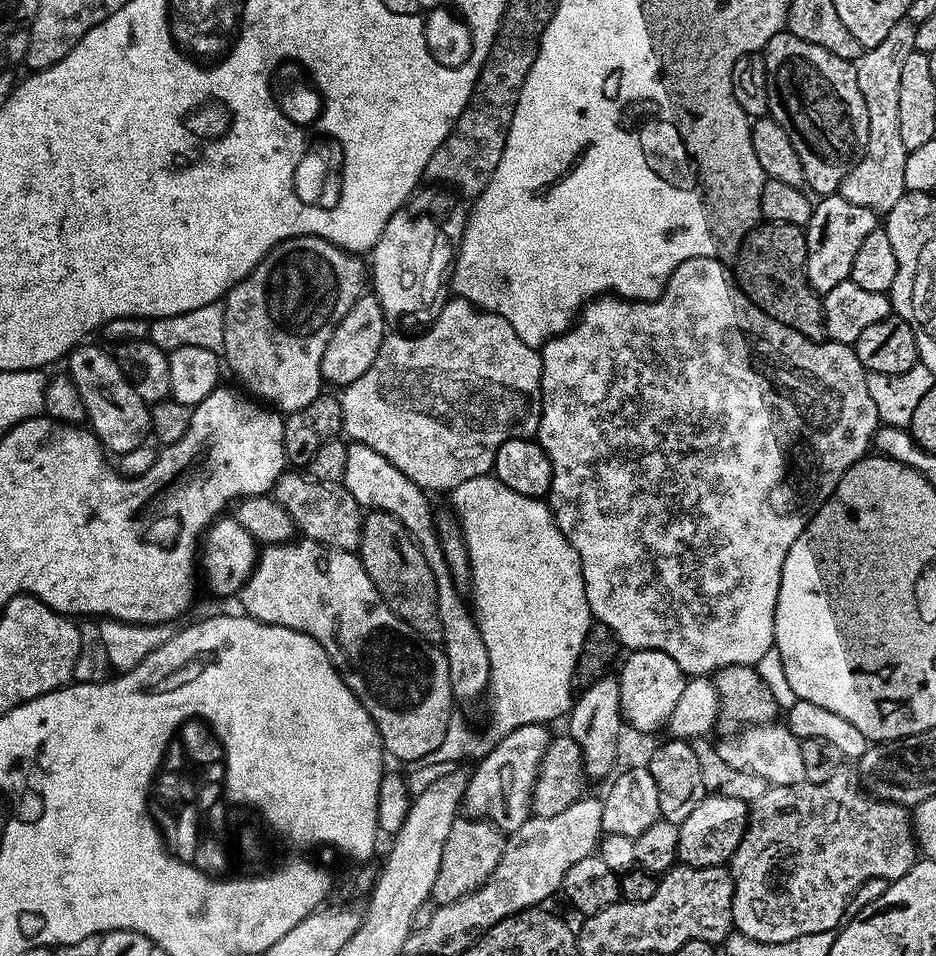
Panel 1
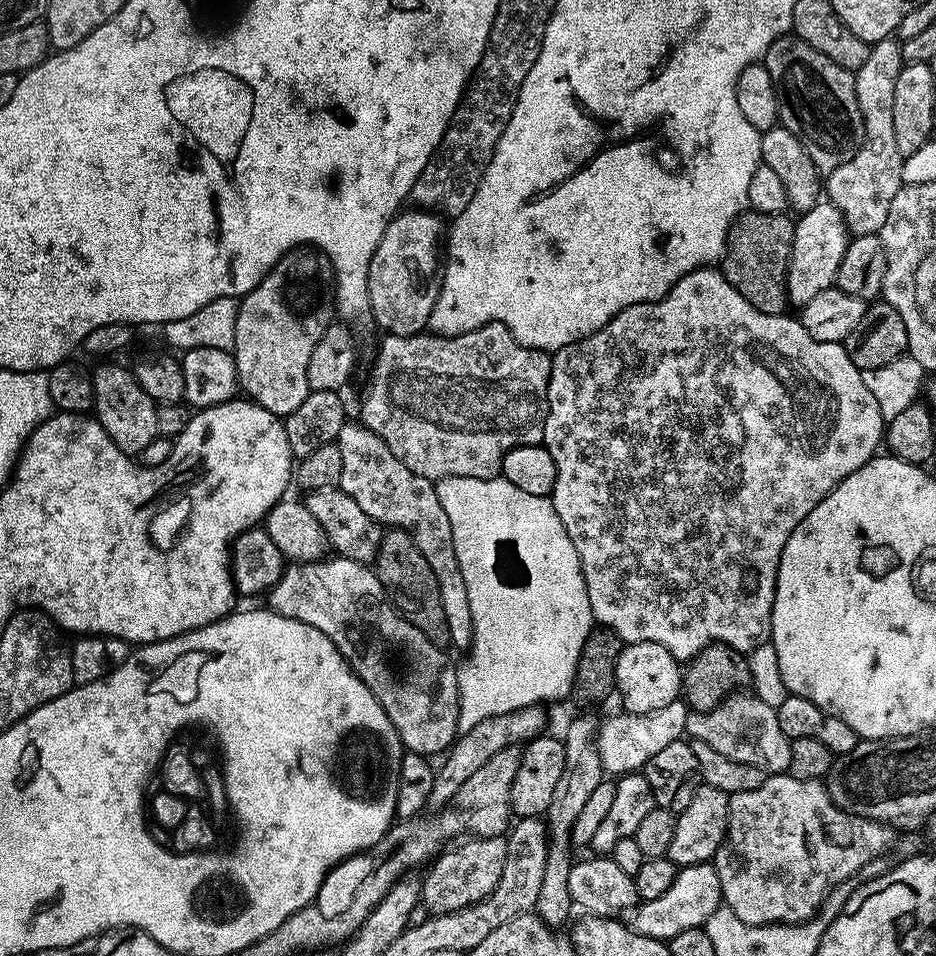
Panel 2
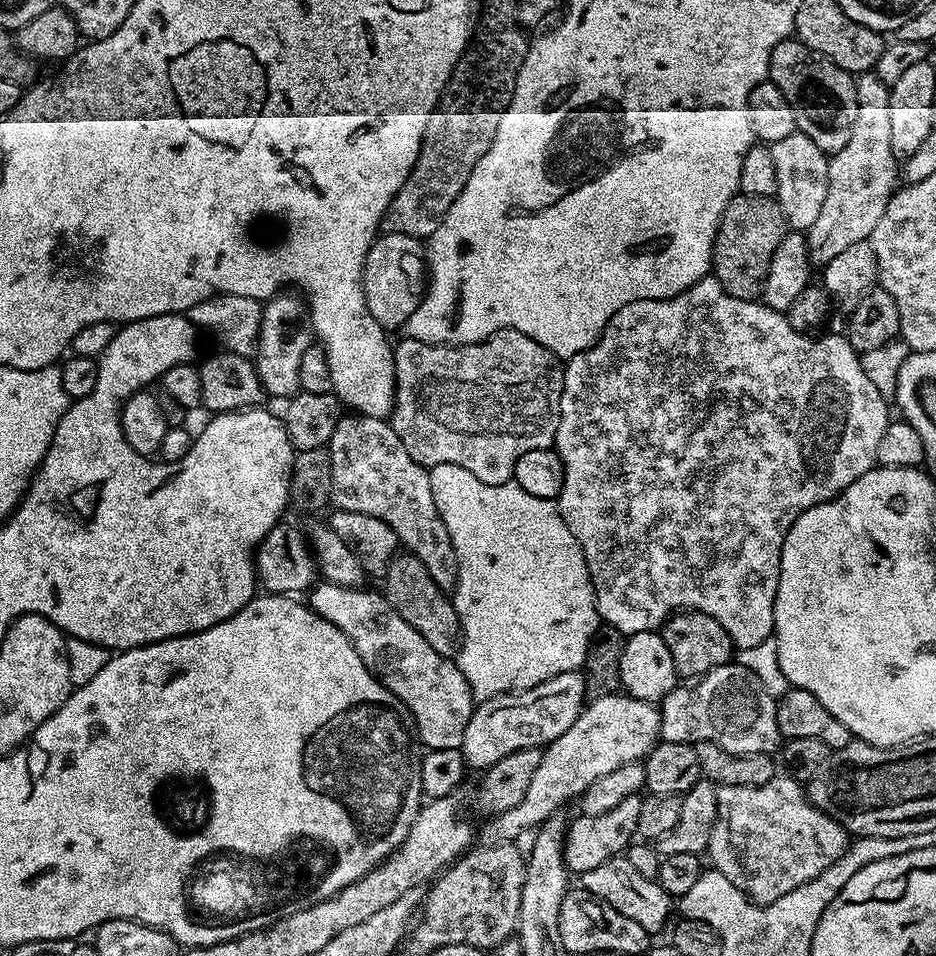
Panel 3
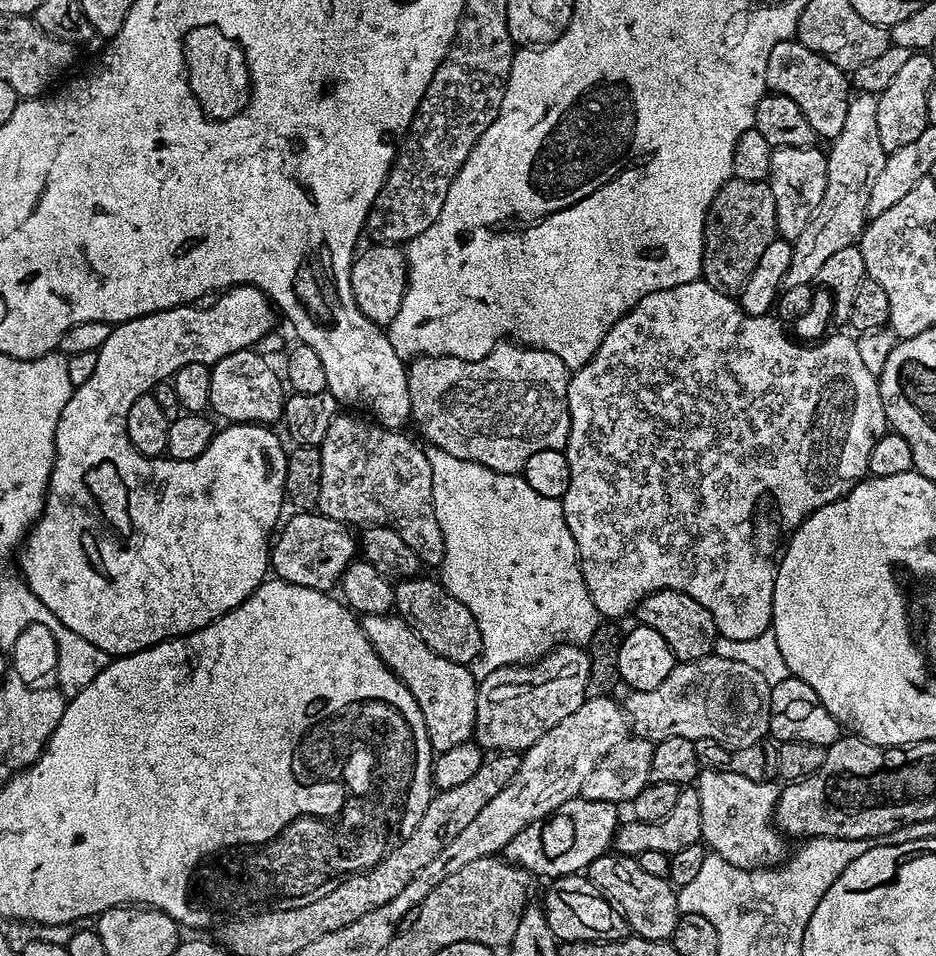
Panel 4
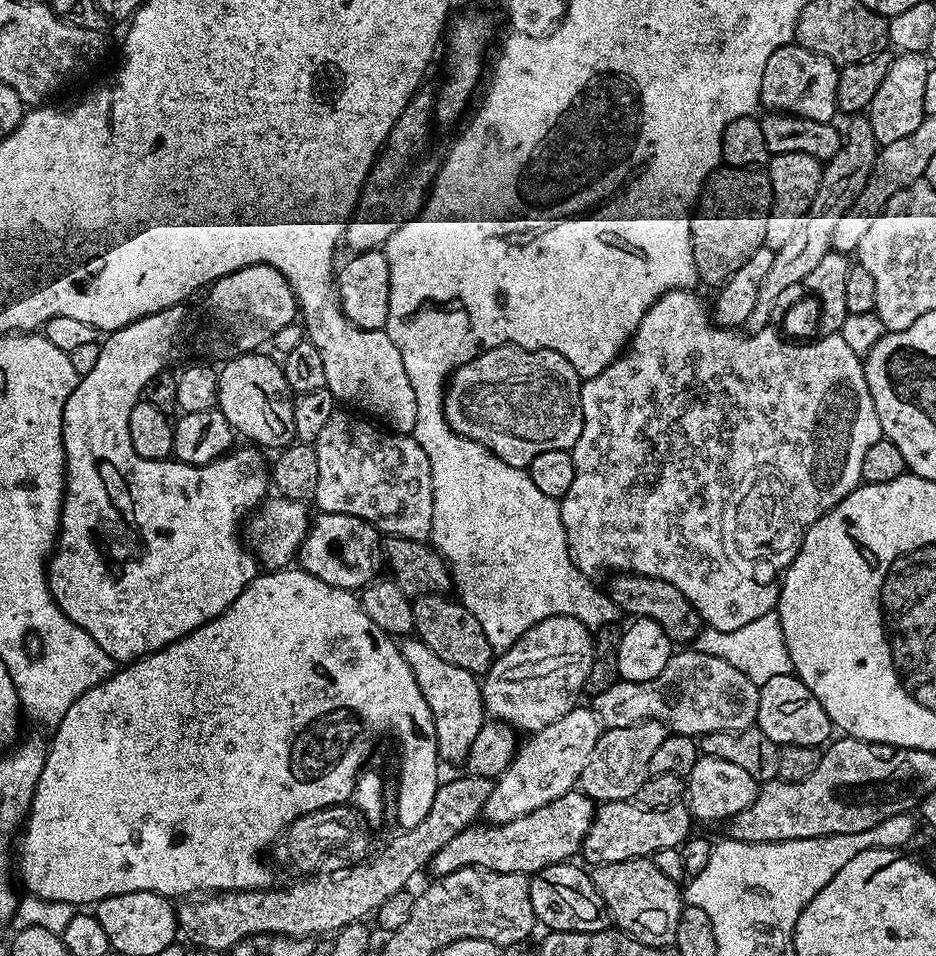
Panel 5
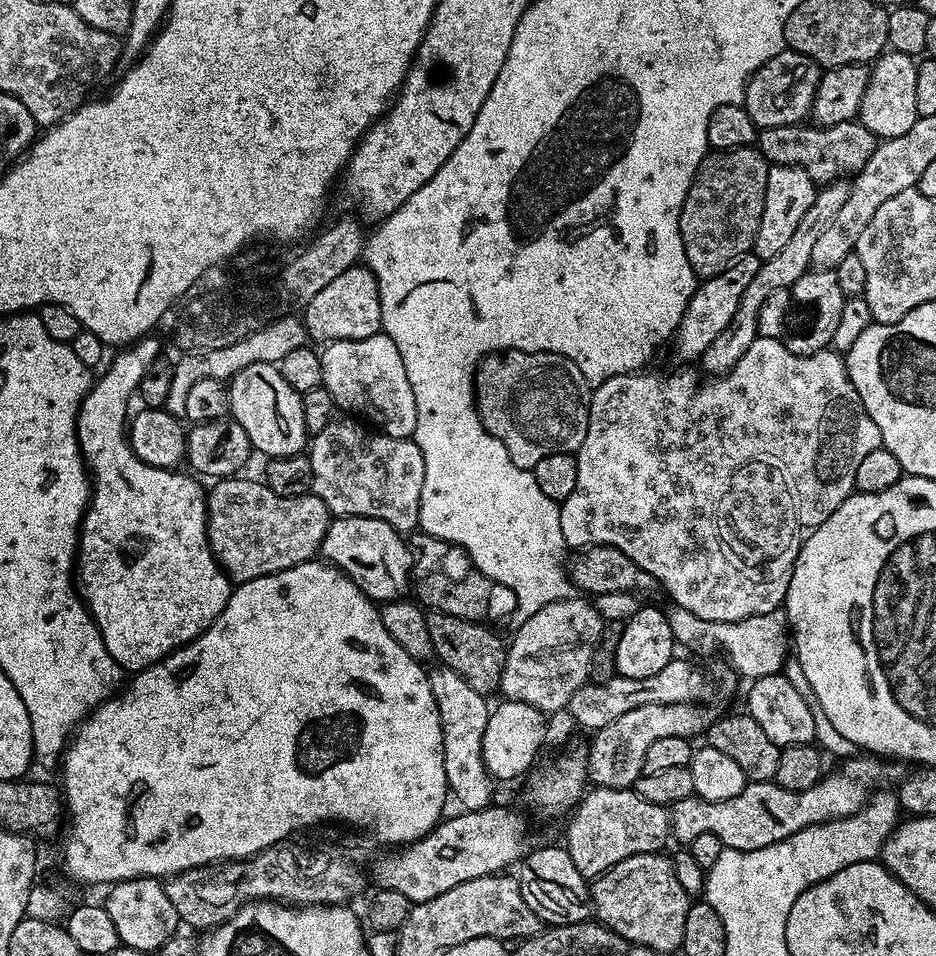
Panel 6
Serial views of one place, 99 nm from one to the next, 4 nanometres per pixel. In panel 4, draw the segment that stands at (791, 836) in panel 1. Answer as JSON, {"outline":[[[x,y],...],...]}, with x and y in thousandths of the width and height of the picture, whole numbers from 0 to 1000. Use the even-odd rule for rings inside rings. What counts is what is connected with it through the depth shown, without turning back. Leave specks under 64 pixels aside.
{"outline":[[[749,802],[741,817],[750,846],[750,879],[764,894],[790,908],[819,908],[839,899],[839,876],[827,861],[834,821],[804,818],[793,810],[780,810],[769,803]]]}

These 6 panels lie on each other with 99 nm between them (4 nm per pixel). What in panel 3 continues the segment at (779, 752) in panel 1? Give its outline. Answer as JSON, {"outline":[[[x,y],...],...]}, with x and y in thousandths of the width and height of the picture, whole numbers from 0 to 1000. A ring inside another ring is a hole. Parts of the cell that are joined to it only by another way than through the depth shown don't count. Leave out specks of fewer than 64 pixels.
{"outline":[[[779,692],[767,697],[763,701],[759,701],[753,707],[747,708],[743,713],[731,713],[719,720],[716,726],[712,726],[708,732],[704,733],[705,743],[705,774],[708,776],[729,776],[730,778],[746,779],[750,776],[759,776],[765,778],[771,785],[776,785],[780,789],[825,789],[834,781],[835,771],[833,760],[831,759],[831,747],[829,746],[830,729],[821,725],[818,718],[814,715],[810,707],[803,704],[797,697],[787,692]]]}

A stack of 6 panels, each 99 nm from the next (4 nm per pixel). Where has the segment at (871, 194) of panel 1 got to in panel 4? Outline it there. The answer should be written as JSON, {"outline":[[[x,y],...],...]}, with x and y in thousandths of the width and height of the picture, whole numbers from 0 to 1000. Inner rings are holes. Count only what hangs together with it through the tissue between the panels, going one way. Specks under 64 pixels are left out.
{"outline":[[[915,96],[907,104],[900,140],[888,143],[887,151],[889,156],[882,159],[882,203],[878,203],[878,211],[861,241],[857,241],[855,248],[846,255],[844,282],[840,282],[838,301],[868,297],[887,266],[915,255],[925,237],[929,199],[938,187],[947,162],[942,157],[942,149],[938,149],[938,107],[933,97]]]}

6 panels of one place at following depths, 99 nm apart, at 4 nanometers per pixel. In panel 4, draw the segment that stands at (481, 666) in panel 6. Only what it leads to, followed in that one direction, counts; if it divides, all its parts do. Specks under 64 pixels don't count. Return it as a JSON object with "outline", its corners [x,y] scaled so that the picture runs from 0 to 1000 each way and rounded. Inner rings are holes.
{"outline":[[[456,601],[441,603],[439,607],[429,607],[422,612],[422,639],[436,650],[436,654],[449,664],[451,672],[464,680],[464,684],[472,684],[472,688],[481,688],[481,692],[489,692],[503,697],[513,688],[515,681],[515,659],[511,659],[511,651],[489,626],[485,626],[469,606],[456,607]]]}

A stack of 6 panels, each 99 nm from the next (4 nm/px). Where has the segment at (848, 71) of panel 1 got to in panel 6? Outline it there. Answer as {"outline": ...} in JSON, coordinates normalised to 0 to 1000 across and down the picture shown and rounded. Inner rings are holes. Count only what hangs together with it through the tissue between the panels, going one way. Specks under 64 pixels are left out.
{"outline":[[[839,52],[827,56],[802,82],[795,95],[794,111],[809,135],[854,130],[868,116],[870,98],[878,78],[875,67],[856,54]]]}

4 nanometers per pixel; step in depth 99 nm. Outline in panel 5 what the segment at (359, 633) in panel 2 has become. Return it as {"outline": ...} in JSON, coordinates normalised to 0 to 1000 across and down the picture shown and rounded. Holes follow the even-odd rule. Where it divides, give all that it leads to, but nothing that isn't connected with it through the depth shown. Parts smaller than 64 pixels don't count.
{"outline":[[[436,667],[427,674],[429,688],[438,697],[442,709],[447,713],[447,722],[451,722],[451,730],[455,730],[455,738],[459,738],[459,747],[466,752],[466,785],[471,796],[479,799],[495,800],[502,788],[506,772],[515,764],[519,746],[517,743],[517,726],[514,712],[505,703],[494,701],[494,697],[468,688],[455,672]]]}

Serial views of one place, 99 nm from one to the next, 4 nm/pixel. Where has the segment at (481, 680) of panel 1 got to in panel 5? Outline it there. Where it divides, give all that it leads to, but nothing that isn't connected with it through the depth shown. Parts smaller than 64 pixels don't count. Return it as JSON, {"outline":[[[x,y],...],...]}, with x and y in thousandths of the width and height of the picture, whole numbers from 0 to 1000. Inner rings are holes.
{"outline":[[[360,429],[353,441],[348,441],[344,454],[340,454],[335,468],[340,475],[340,513],[335,527],[342,536],[387,542],[407,558],[428,561],[432,565],[453,567],[460,562],[464,500],[459,496],[459,479],[455,479],[455,471],[447,467],[442,457],[438,454],[420,454],[375,430]]]}

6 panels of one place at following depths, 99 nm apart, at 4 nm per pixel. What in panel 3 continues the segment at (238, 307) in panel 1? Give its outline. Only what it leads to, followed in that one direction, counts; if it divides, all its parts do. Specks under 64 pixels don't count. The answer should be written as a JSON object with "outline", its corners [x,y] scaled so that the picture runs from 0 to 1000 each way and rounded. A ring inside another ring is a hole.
{"outline":[[[296,308],[281,319],[278,328],[278,357],[274,363],[271,380],[283,411],[287,415],[311,416],[321,409],[318,383],[323,370],[335,358],[335,348],[329,336],[329,323],[319,309]]]}

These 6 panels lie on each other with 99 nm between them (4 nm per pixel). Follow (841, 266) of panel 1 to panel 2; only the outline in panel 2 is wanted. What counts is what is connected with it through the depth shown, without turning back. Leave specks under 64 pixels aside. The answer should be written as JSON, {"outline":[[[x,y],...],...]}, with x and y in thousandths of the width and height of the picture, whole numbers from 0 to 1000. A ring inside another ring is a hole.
{"outline":[[[884,211],[871,213],[849,231],[849,236],[838,305],[842,309],[842,318],[854,324],[873,308],[878,308],[878,303],[892,298],[895,278],[900,276],[900,266],[904,266],[907,248],[900,237],[897,221]]]}

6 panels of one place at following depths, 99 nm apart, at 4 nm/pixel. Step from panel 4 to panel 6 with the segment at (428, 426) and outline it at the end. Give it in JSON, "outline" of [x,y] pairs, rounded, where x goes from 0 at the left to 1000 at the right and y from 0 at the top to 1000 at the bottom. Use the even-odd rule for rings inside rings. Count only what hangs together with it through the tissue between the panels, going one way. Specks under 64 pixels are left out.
{"outline":[[[548,364],[542,368],[527,368],[513,378],[506,394],[506,422],[517,449],[541,467],[549,487],[554,490],[573,490],[575,483],[588,475],[615,474],[622,467],[622,458],[626,458],[631,419],[632,406],[622,387],[591,368],[559,368]]]}

